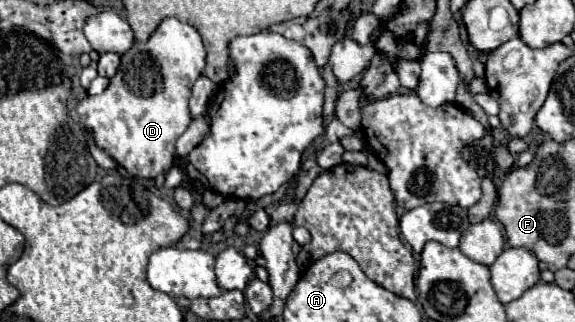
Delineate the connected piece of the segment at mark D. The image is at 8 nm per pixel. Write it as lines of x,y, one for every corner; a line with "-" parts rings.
164,18
160,26
152,32
148,42
138,44
122,54
120,68
116,76
110,80
110,86
98,96
86,96
76,112
80,116
82,128
92,128
94,140
100,148
104,148
120,166
128,170
128,174
138,178
156,178
162,172
168,172
176,162
176,140
190,124
188,96
196,78
202,74
206,64
206,50
198,30
190,24
184,24
176,18

